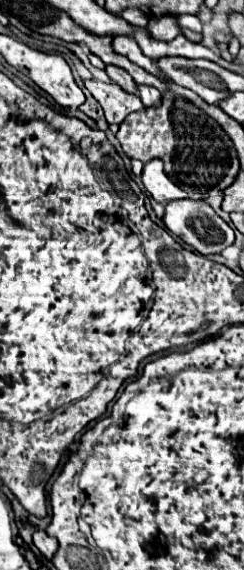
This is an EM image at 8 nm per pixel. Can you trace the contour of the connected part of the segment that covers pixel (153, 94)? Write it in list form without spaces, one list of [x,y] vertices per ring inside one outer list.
[[[142,85],[136,95],[142,97],[142,103],[144,103],[146,107],[158,107],[158,105],[162,105],[162,93],[160,93],[156,87]]]

